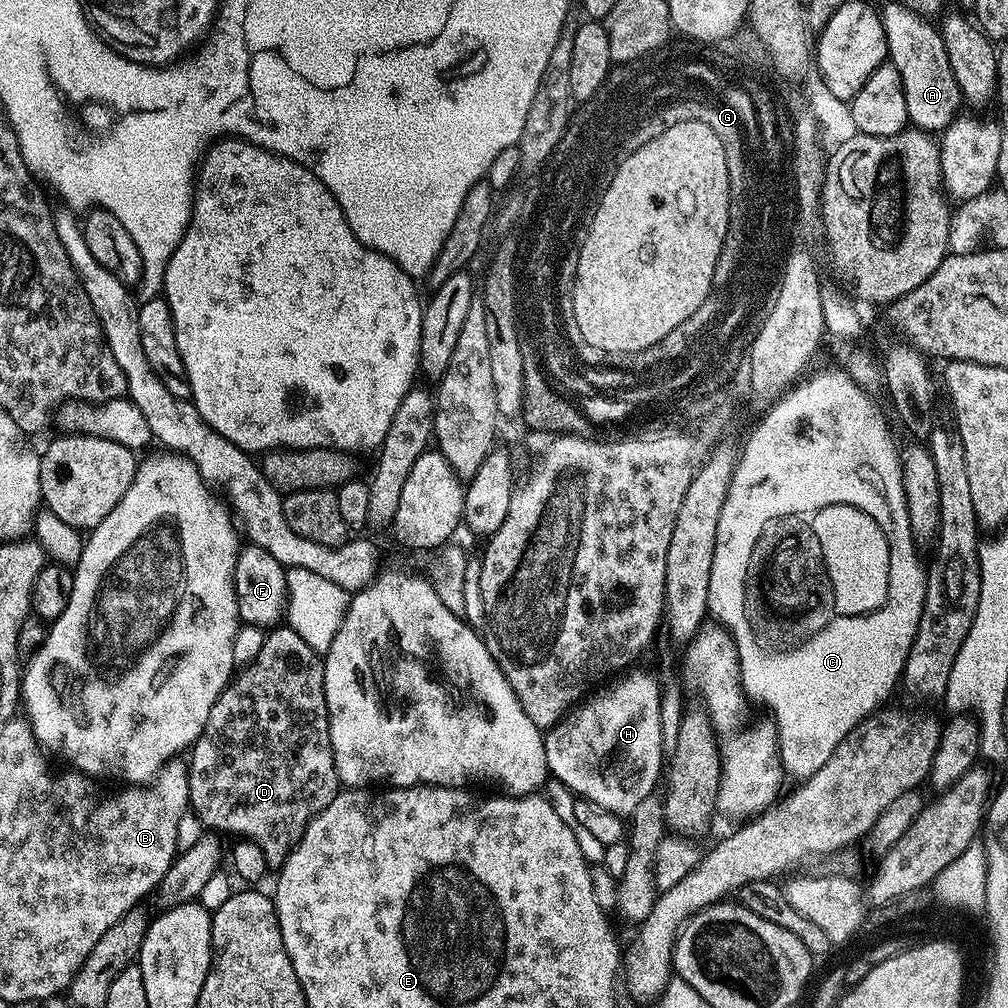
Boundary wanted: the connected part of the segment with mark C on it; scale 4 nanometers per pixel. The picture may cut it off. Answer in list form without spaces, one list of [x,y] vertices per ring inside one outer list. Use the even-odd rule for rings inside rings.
[[[835,371],[820,372],[817,376],[810,377],[809,375],[801,379],[798,386],[793,387],[788,394],[788,406],[778,406],[778,410],[774,410],[774,414],[766,418],[768,419],[766,424],[763,424],[760,419],[755,421],[754,427],[758,430],[758,434],[754,434],[754,440],[743,441],[740,461],[736,463],[728,497],[722,506],[722,514],[718,514],[718,538],[714,546],[714,566],[710,570],[708,610],[711,619],[716,619],[713,621],[717,625],[726,628],[731,633],[737,648],[742,650],[740,662],[742,688],[749,697],[753,696],[754,699],[761,700],[772,711],[772,716],[776,719],[774,731],[783,771],[787,775],[789,772],[792,776],[800,776],[796,778],[807,778],[817,772],[830,758],[830,754],[834,754],[836,747],[858,725],[869,719],[879,709],[876,707],[892,691],[897,691],[901,683],[904,663],[907,662],[911,644],[915,641],[919,619],[922,617],[923,600],[927,588],[926,568],[924,564],[920,565],[920,556],[916,553],[917,541],[910,530],[908,507],[902,490],[902,470],[897,441],[892,441],[887,426],[872,406],[872,398],[863,389],[857,387],[844,371]],[[836,496],[842,497],[842,504],[836,505]],[[796,504],[820,504],[823,507],[822,510],[803,519],[802,524],[807,529],[806,534],[799,534],[797,524],[800,522],[797,517],[794,517]],[[748,616],[756,623],[756,628],[762,635],[772,636],[777,632],[776,640],[780,644],[800,644],[803,640],[809,640],[801,648],[794,649],[789,654],[788,660],[782,661],[780,668],[776,668],[775,654],[764,653],[763,646],[756,641],[756,636],[752,633],[752,624],[748,621]]]

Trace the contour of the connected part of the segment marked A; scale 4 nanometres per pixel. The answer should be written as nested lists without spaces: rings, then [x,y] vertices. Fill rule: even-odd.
[[[902,2],[881,7],[879,14],[886,32],[888,60],[902,78],[911,127],[929,134],[943,133],[961,111],[962,97],[958,82],[954,82],[954,70],[950,70],[950,58],[946,58],[946,46],[940,37],[939,27]]]

